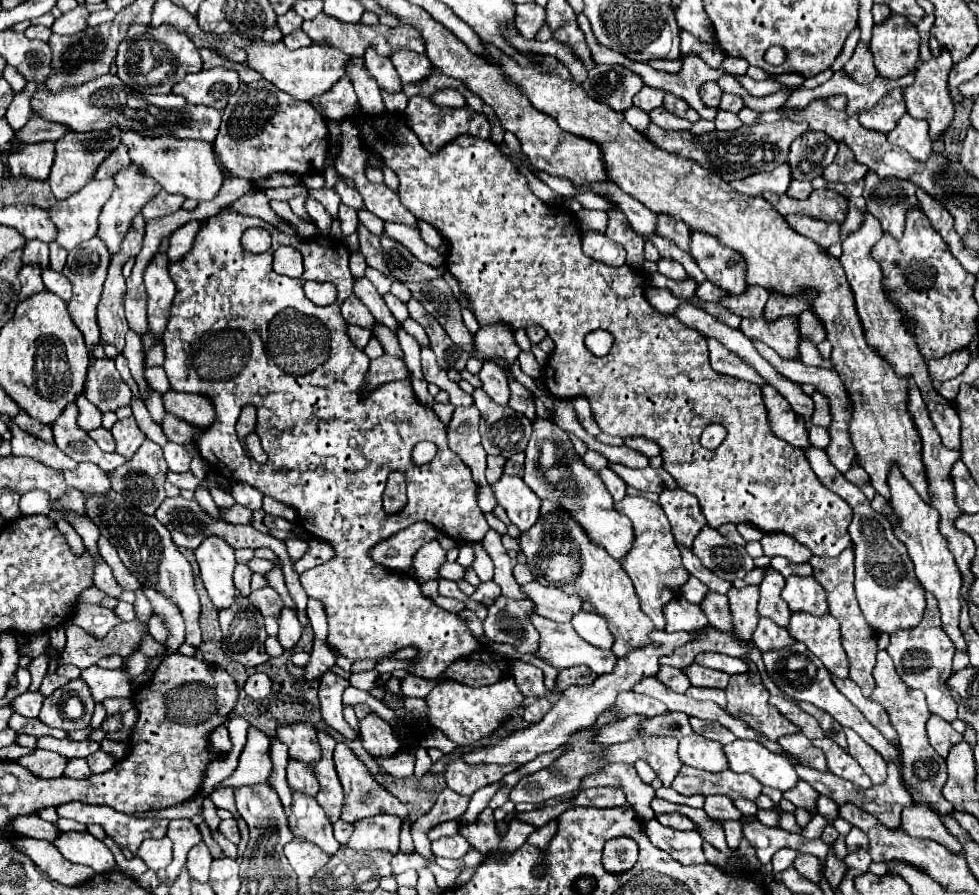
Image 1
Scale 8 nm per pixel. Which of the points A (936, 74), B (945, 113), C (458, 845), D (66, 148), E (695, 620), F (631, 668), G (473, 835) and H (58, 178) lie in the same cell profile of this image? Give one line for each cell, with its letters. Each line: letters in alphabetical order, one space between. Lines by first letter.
A B
C
D H
E
F
G

